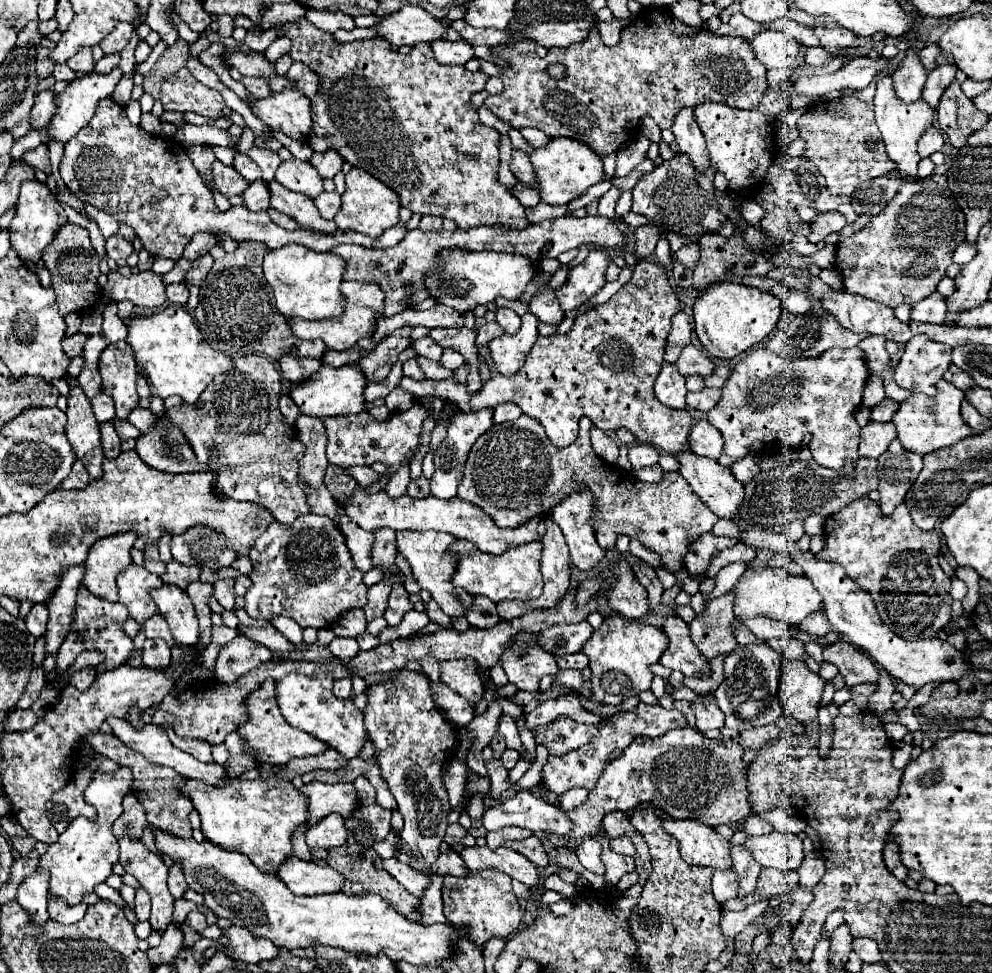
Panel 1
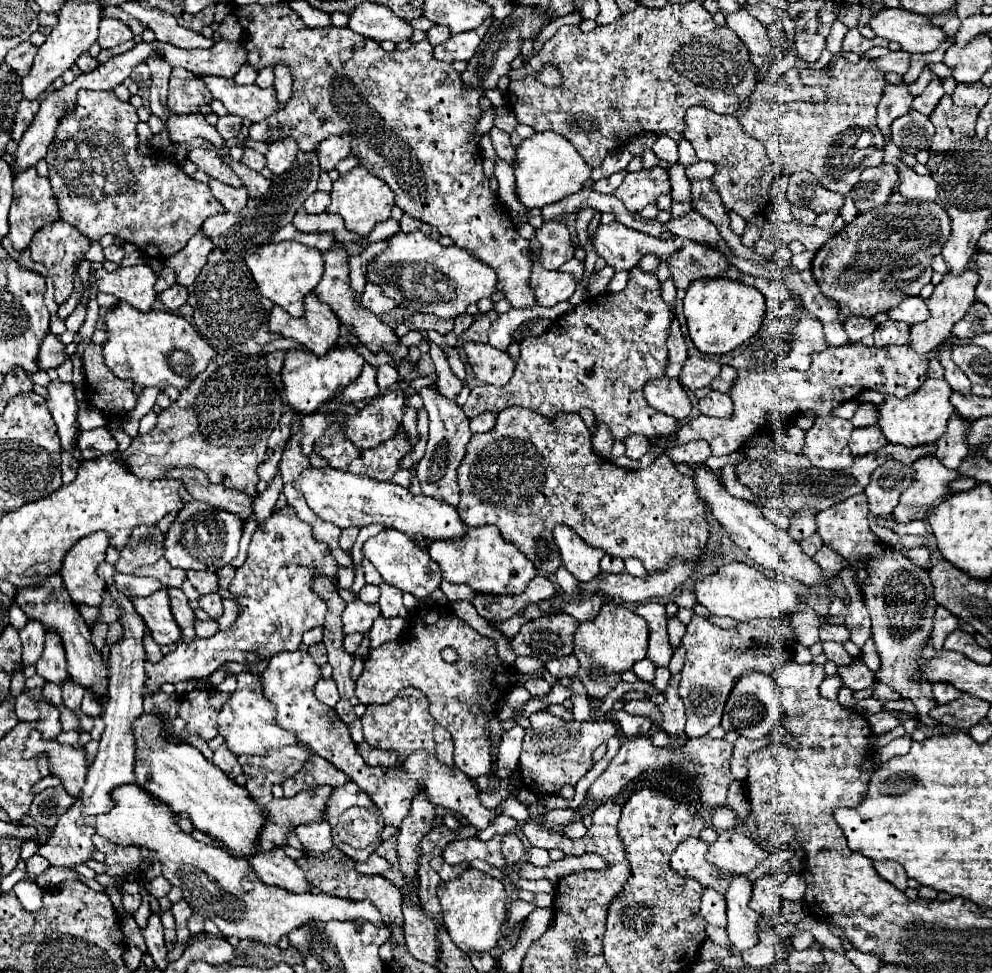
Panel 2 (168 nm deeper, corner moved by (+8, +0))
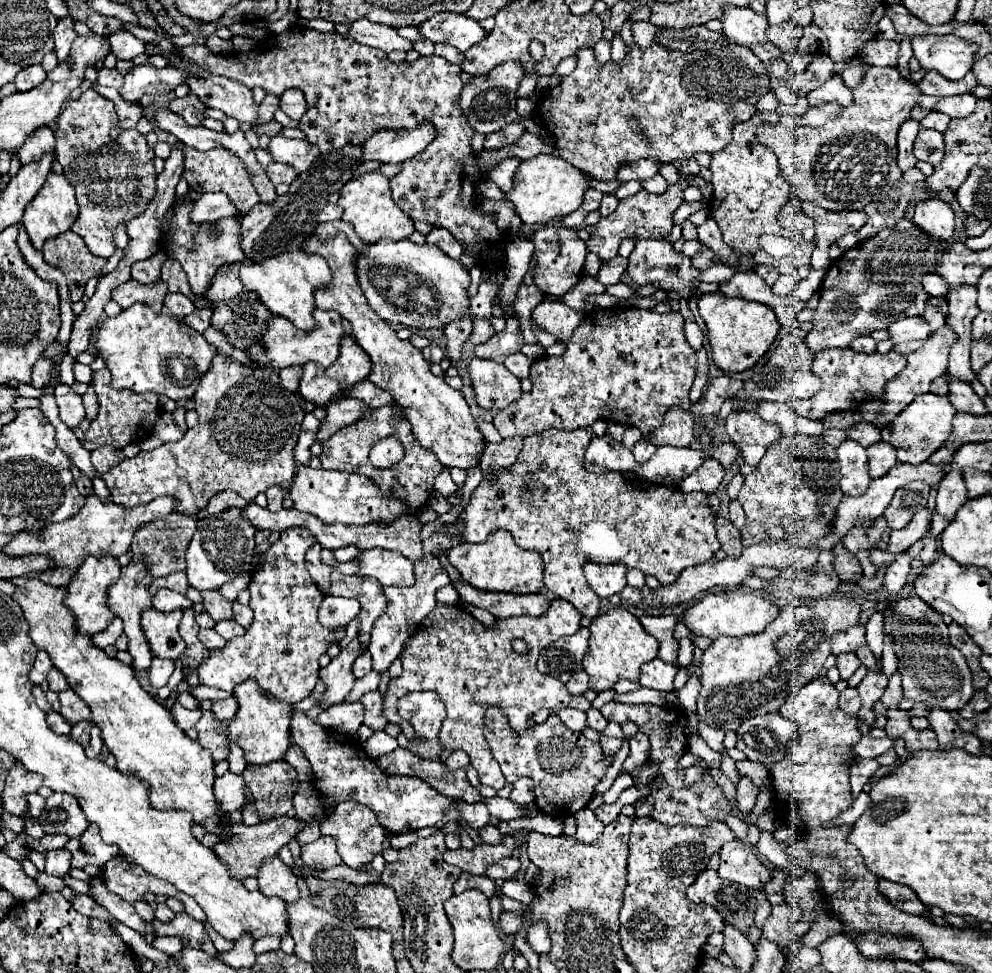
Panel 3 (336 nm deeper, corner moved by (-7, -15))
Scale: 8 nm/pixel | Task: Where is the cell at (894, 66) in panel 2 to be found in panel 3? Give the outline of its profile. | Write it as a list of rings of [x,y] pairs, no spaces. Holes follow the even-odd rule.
[[[928,71],[922,77],[922,81],[920,81],[922,93],[924,95],[934,95],[934,97],[948,97],[948,95],[970,93],[974,87],[976,87],[976,79],[974,79],[972,73],[968,73],[960,81],[950,81],[944,75],[940,75],[938,71]]]

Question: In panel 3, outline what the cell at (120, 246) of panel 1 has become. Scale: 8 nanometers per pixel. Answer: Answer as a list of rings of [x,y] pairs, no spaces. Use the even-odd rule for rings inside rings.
[[[156,251],[150,259],[134,263],[132,265],[132,279],[140,281],[140,283],[146,283],[146,285],[160,281],[160,271],[162,271],[164,261],[166,261],[166,253]]]

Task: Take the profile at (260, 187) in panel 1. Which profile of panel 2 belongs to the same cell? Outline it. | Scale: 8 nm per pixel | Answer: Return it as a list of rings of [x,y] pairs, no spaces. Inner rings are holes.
[[[211,180],[211,182],[209,182],[209,188],[211,188],[213,196],[215,196],[229,212],[241,212],[241,210],[245,210],[245,204],[247,204],[247,200],[249,200],[249,194],[245,192],[245,186],[241,186],[241,188],[229,188],[229,186],[225,186],[223,182]]]

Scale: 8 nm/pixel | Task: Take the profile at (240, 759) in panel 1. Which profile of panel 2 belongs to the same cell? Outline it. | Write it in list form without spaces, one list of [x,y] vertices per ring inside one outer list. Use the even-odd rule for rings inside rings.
[[[221,744],[211,760],[217,768],[221,768],[229,778],[235,778],[237,774],[241,774],[241,764],[237,762],[237,756],[229,752],[227,744]]]

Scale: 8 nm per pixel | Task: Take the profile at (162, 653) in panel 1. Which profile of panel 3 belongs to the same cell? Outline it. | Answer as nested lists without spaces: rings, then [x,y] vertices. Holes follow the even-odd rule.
[[[154,657],[154,659],[152,659],[152,667],[148,669],[150,685],[152,685],[152,687],[156,687],[156,689],[164,687],[164,685],[168,683],[168,679],[170,679],[170,675],[172,675],[172,673],[174,673],[174,661]]]

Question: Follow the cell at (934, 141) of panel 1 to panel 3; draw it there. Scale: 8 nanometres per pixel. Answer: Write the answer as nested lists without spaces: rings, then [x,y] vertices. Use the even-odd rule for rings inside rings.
[[[922,129],[914,141],[914,155],[920,161],[928,161],[932,165],[938,165],[944,157],[944,137],[938,131]]]

